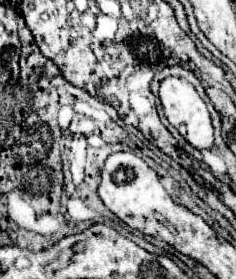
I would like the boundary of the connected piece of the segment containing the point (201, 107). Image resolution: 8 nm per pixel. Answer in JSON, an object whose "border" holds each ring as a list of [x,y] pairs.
{"border":[[[175,76],[165,78],[159,88],[159,98],[167,120],[193,148],[207,150],[213,146],[213,124],[207,104],[189,82]]]}

